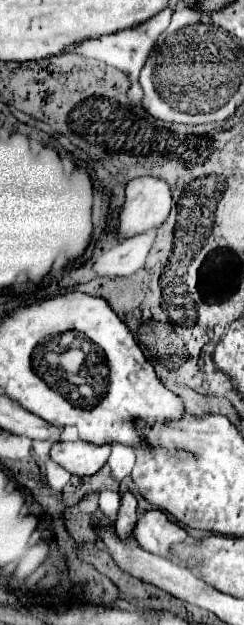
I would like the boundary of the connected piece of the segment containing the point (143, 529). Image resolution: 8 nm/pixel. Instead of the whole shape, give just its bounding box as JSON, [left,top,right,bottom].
[134,509,190,557]

